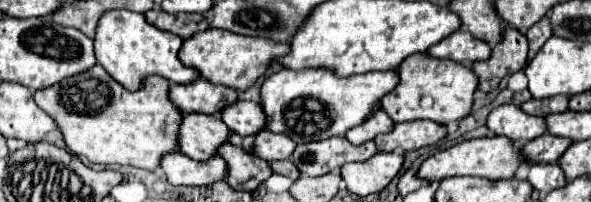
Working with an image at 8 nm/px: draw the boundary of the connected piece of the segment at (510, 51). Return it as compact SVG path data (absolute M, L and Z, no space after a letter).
M503 27L501 41L491 49L491 57L471 63L471 71L479 77L479 91L497 89L507 73L519 71L527 61L527 37L517 29Z

